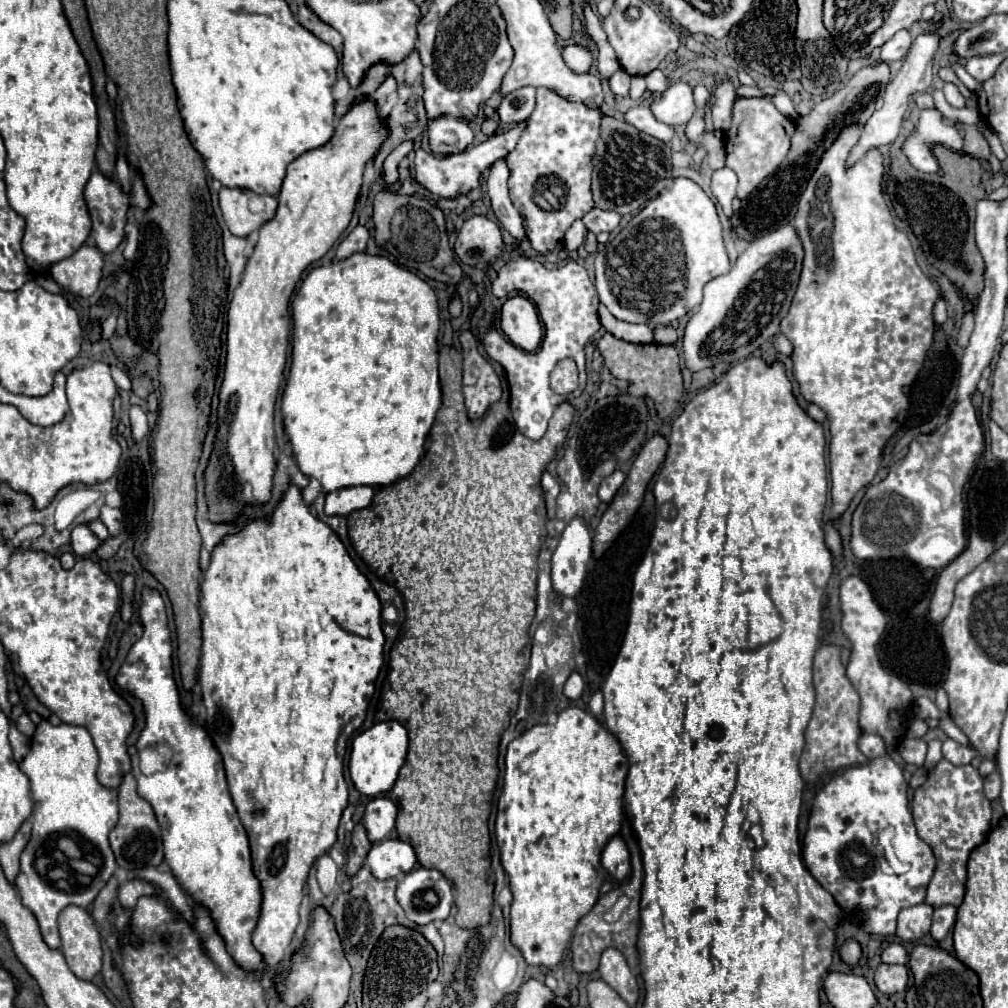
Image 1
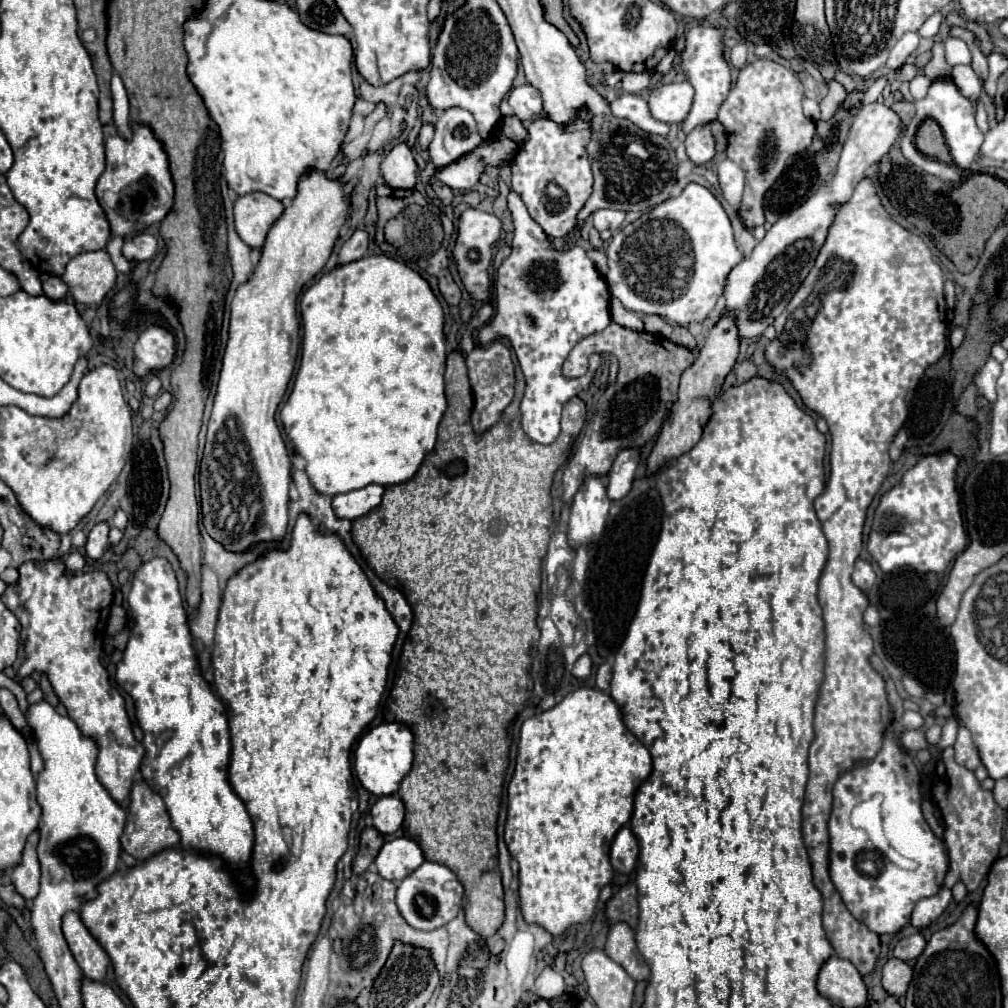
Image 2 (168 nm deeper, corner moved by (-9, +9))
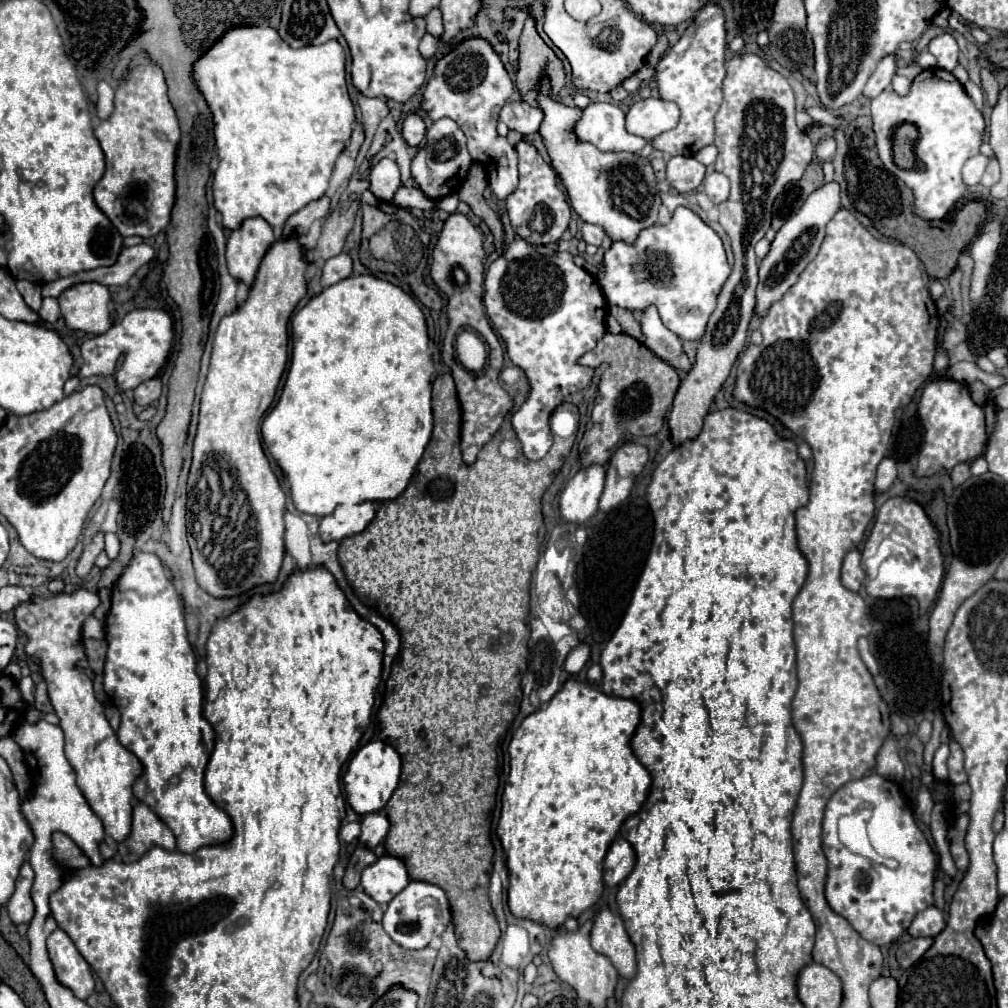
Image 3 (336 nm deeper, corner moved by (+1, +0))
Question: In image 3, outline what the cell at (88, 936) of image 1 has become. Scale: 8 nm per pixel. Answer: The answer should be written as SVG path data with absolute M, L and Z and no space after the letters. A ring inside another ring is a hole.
M56 929L46 941L46 949L58 983L68 987L78 999L86 999L94 991L94 977L72 939L62 929Z

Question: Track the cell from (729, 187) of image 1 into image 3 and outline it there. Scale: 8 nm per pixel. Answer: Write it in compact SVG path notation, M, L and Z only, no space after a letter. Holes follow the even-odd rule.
M712 171L704 177L702 181L702 191L714 201L714 203L722 203L728 199L728 193L730 193L730 181L726 175L718 173L718 171Z

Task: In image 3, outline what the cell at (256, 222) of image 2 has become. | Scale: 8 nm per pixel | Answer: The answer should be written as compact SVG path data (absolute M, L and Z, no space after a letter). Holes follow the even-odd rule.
M262 217L246 219L236 231L230 233L226 245L226 263L230 275L250 287L266 251L274 241L274 231Z

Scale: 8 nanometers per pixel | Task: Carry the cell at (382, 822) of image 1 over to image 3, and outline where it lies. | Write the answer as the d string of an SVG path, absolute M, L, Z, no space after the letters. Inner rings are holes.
M368 813L362 817L362 833L358 841L364 847L374 849L384 841L384 837L388 835L388 829L390 829L390 821L384 813Z

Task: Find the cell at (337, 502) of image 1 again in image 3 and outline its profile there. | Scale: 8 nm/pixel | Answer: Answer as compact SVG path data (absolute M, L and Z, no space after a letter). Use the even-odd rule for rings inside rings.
M370 501L360 505L338 505L332 515L320 521L320 537L324 543L330 543L358 535L374 519L374 513L376 509Z

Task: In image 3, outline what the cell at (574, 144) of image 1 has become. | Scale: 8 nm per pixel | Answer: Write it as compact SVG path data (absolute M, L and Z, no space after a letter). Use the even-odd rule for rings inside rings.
M520 141L516 145L518 151L518 171L520 171L520 185L518 189L506 199L506 209L510 215L510 225L518 237L532 245L550 245L556 243L568 227L570 221L570 205L566 203L564 193L556 187L556 173L546 161L540 157L534 145L528 141Z

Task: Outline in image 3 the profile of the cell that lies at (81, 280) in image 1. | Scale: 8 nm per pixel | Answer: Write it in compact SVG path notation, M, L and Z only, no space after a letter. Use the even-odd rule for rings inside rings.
M80 283L58 297L68 329L102 335L110 329L110 291L100 283Z

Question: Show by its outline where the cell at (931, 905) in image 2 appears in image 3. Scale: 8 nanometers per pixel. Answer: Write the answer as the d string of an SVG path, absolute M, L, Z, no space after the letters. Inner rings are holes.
M928 907L922 913L918 913L908 929L912 937L936 937L946 927L944 915L936 907Z

